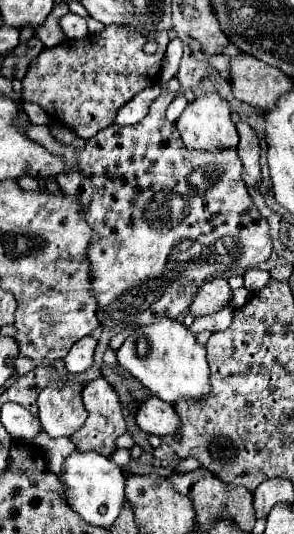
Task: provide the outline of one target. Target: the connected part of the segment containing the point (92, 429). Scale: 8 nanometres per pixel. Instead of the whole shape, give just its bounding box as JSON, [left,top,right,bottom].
[69,377,127,457]

